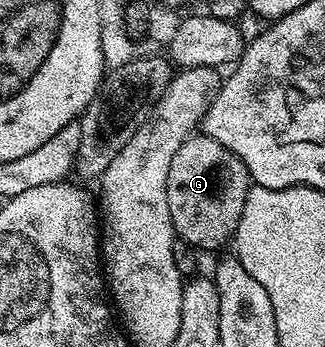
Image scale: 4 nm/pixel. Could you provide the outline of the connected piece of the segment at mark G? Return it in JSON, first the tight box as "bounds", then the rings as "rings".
{"bounds":[167,143,251,250],"rings":[[[186,143],[175,151],[175,159],[171,159],[171,167],[167,167],[167,207],[171,207],[171,223],[174,234],[180,240],[193,246],[194,250],[217,249],[234,240],[241,208],[249,194],[251,178],[247,167],[227,147],[204,143],[193,145]]]}

